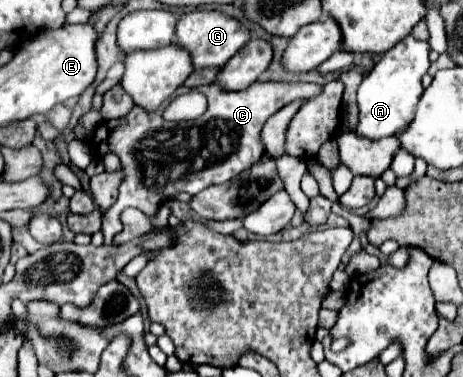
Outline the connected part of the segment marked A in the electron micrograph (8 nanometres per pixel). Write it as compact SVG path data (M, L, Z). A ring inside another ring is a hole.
M412 36L400 40L394 48L390 48L380 62L372 68L372 72L362 80L358 88L358 108L360 120L356 126L356 134L368 140L380 140L384 136L394 136L400 128L408 126L416 112L418 96L422 94L422 76L428 72L428 42L420 42Z

